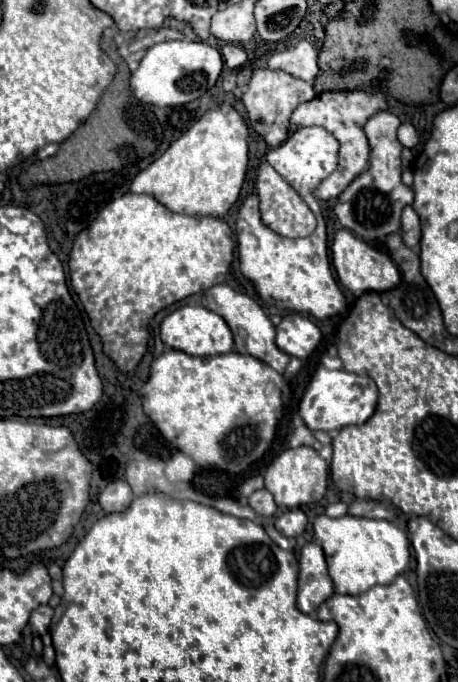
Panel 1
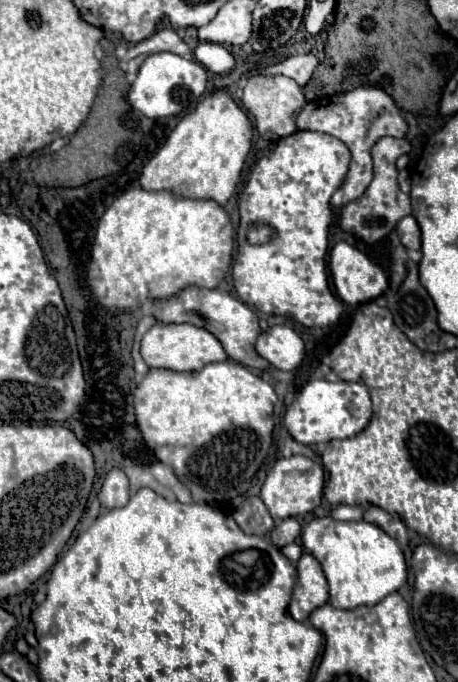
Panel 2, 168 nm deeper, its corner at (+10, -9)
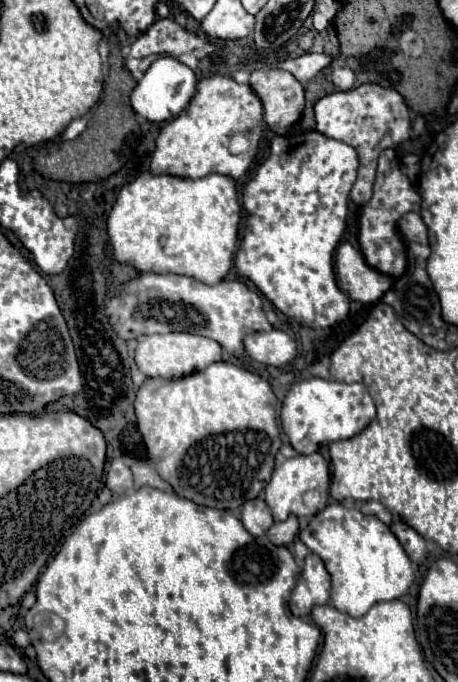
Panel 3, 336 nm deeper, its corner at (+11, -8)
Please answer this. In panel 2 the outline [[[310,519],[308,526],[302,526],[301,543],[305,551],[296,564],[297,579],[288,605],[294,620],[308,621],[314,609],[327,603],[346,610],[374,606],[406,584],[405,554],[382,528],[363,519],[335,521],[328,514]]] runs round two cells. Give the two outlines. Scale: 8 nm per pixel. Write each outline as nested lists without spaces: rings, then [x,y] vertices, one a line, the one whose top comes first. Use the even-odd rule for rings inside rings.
[[[328,514],[310,519],[312,522],[308,526],[302,526],[301,543],[303,549],[318,560],[324,572],[329,587],[327,603],[346,610],[374,606],[406,584],[408,566],[405,554],[382,528],[363,519],[335,521]]]
[[[304,551],[297,561],[297,579],[288,611],[294,620],[306,622],[314,609],[327,604],[329,587],[318,560]]]

